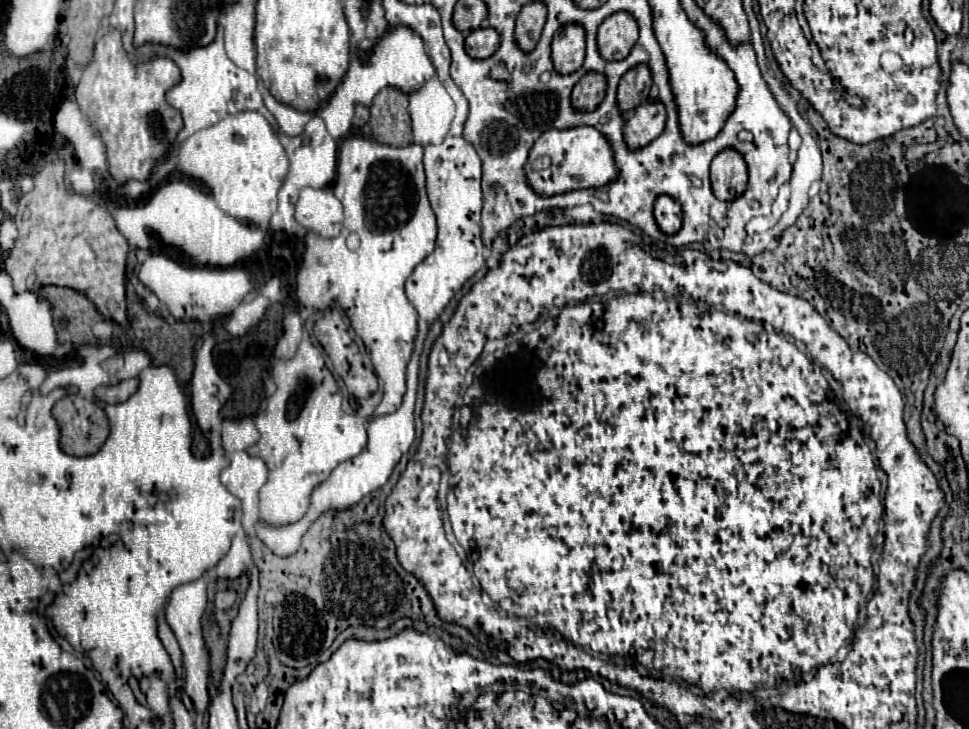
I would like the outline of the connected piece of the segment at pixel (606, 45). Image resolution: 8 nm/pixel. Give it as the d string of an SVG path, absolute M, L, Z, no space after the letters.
M626 11L612 13L610 17L604 19L604 23L598 29L598 49L600 55L608 61L624 59L636 41L638 41L638 23Z

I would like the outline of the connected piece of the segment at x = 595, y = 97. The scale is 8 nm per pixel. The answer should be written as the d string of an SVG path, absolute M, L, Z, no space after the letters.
M586 73L572 91L572 105L578 111L594 111L606 95L606 77L602 73Z

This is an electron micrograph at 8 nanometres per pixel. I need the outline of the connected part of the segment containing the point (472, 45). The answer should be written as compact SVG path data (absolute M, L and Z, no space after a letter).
M474 29L466 37L466 53L474 59L486 59L494 55L500 47L500 35L496 29Z

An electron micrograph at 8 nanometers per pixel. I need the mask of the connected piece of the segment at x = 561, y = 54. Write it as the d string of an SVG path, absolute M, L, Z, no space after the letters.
M570 23L560 27L554 33L552 41L552 59L558 73L568 75L582 67L586 53L586 31L578 23Z

